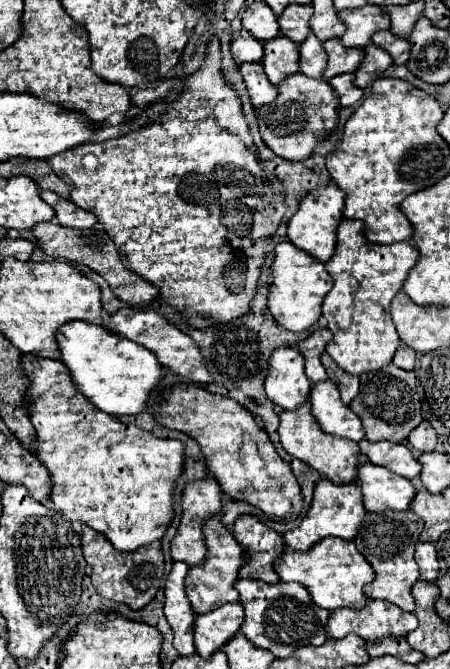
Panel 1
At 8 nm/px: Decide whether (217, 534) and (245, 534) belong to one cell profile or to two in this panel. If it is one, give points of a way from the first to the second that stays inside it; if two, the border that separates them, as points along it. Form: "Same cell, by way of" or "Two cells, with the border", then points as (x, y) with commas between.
Two cells, with the border (231, 530), (232, 535), (242, 546), (245, 553), (244, 564), (240, 567), (238, 573), (239, 578)

